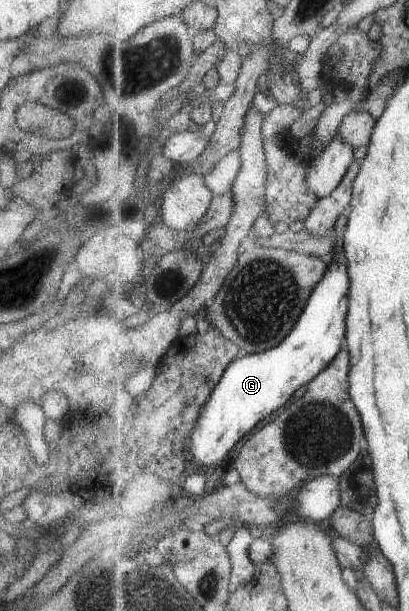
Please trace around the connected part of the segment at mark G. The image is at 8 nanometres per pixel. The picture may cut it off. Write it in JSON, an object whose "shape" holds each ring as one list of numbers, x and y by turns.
{"shape":[[344,251,330,255,329,267,321,282,316,285,304,313,300,315,293,331,279,345,267,351,238,357,225,370,223,377,219,380,217,387,210,393,209,401,205,404,201,417,198,419,197,427,190,436,189,449,195,465,211,467,219,466,221,461,227,457,227,453,265,417,285,407,293,398,293,393,303,387,309,386,322,371,325,371,331,362,338,356,347,335,347,313,349,313,349,275,347,275,347,259]]}

